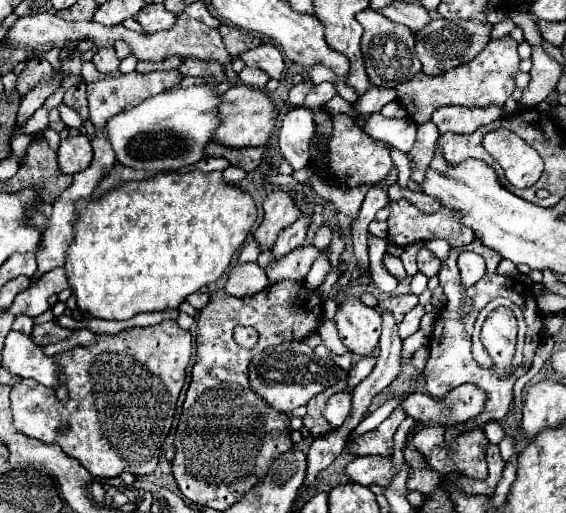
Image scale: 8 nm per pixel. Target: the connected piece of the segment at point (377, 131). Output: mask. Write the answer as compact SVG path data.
M370 114L364 120L364 132L368 136L388 142L390 146L398 148L400 152L410 152L414 140L416 140L416 124L410 120L396 120L386 118L382 114Z

